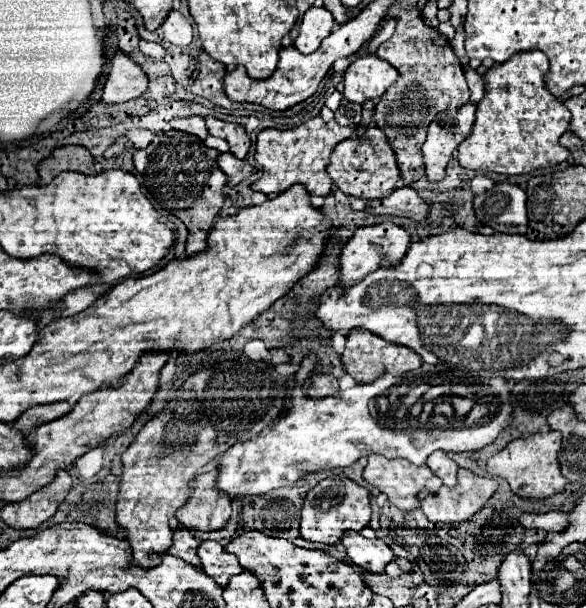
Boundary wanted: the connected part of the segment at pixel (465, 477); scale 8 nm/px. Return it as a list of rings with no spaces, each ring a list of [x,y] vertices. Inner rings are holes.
[[[459,469],[457,473],[457,487],[441,487],[437,493],[423,491],[419,493],[421,511],[427,515],[429,521],[439,523],[459,523],[475,515],[493,491],[497,489],[497,481],[489,477],[479,477],[469,469]]]

